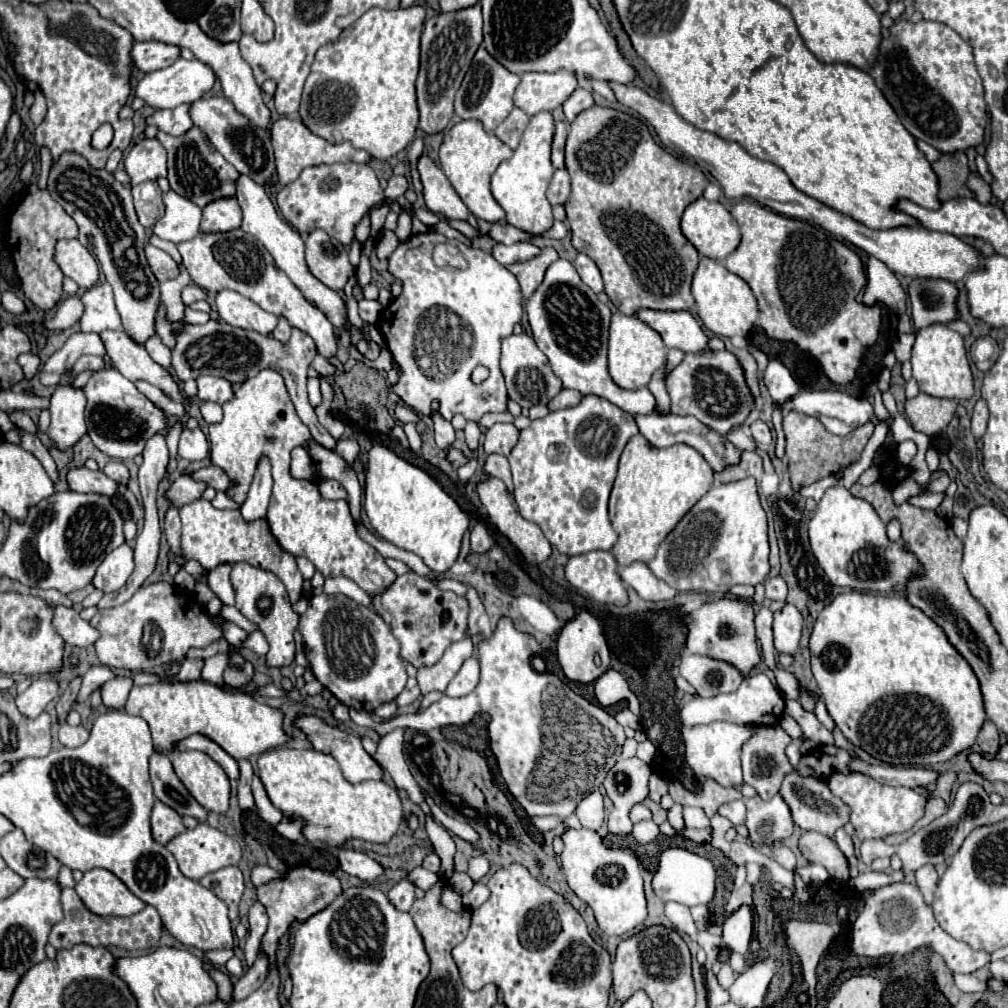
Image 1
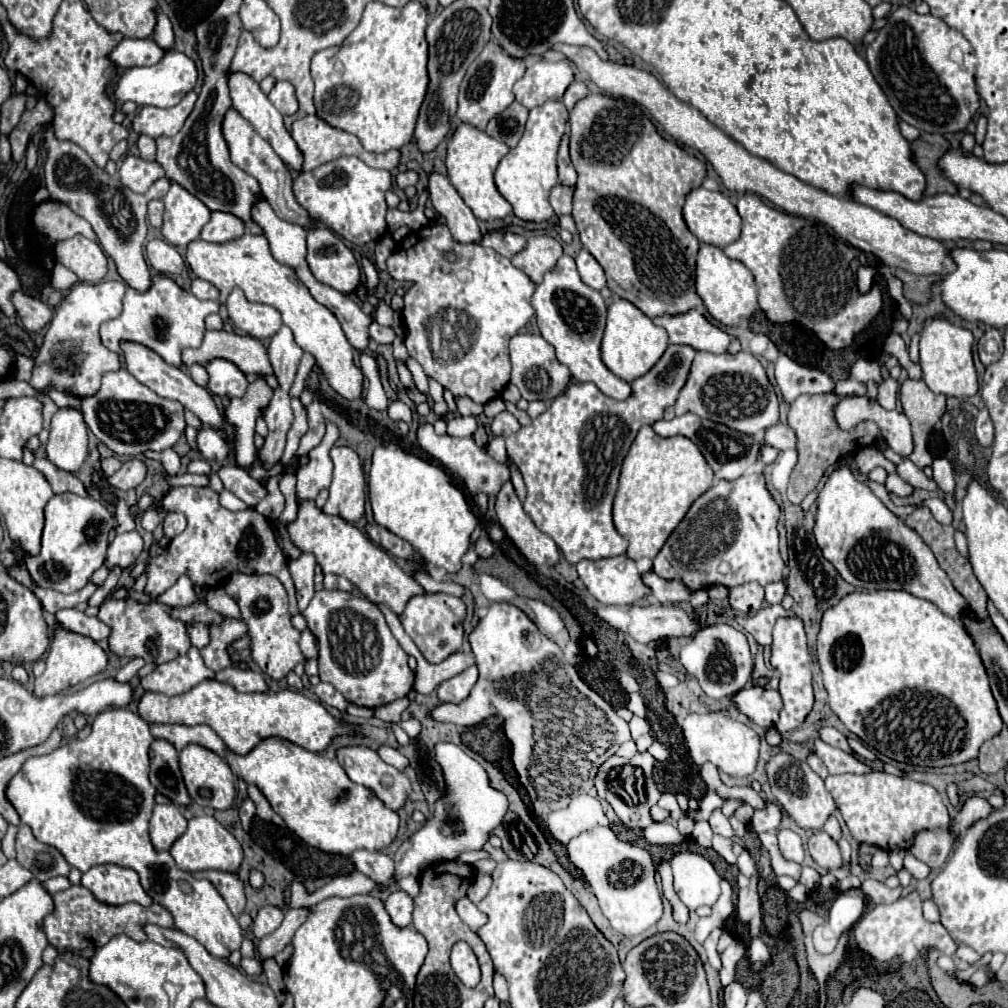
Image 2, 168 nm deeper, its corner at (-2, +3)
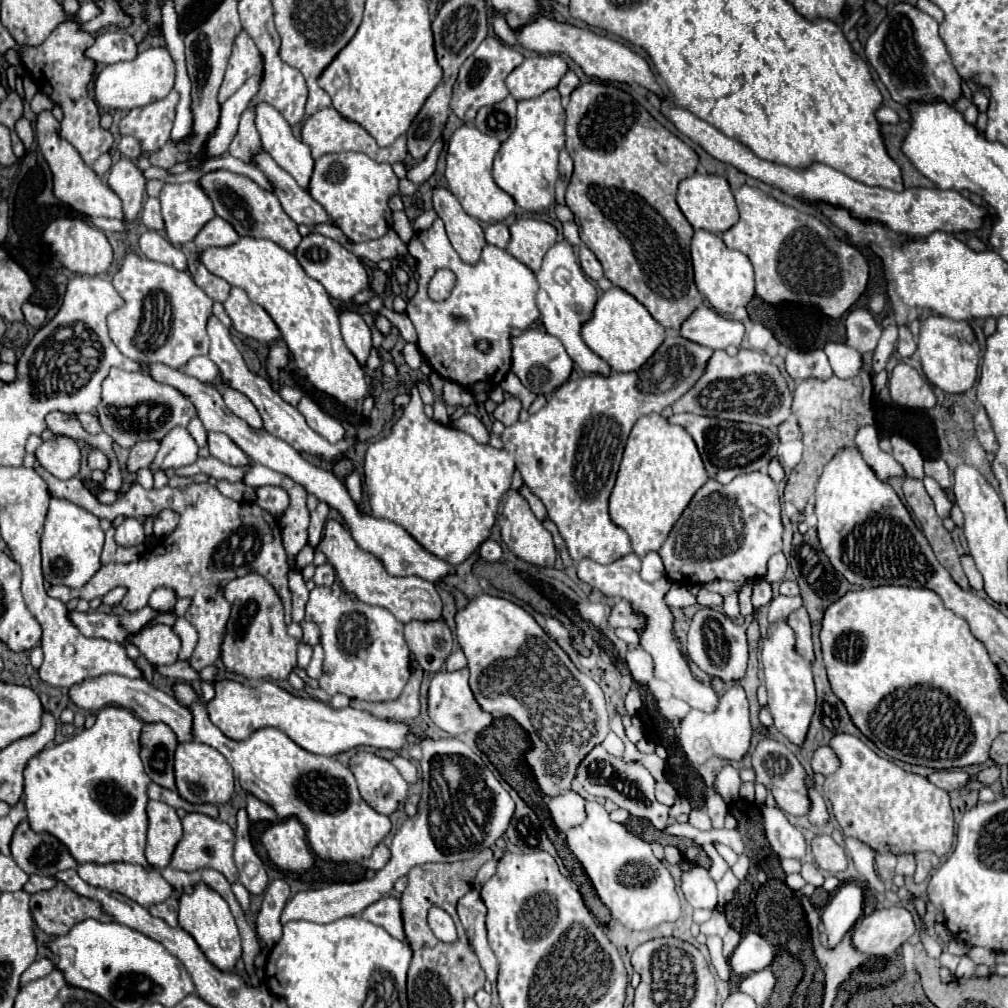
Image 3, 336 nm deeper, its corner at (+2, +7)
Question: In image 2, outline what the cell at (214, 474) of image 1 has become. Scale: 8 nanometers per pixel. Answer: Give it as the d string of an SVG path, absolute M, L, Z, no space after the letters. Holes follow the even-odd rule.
M222 466L218 470L218 476L224 482L224 488L244 500L248 506L256 506L268 494L260 482L250 478L248 472L238 466Z

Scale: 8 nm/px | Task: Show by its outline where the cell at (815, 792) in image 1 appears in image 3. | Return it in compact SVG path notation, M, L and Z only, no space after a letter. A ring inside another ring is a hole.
M770 738L760 740L752 754L752 766L756 772L756 780L772 792L772 796L782 812L792 814L792 816L806 816L810 812L812 802L808 796L808 790L810 790L812 782L808 780L808 774L806 774L804 766L800 764L800 760L796 758L796 754L786 744L770 740Z

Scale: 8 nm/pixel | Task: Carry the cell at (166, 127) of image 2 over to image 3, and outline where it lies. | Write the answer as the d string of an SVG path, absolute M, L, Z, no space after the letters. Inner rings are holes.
M172 90L160 102L132 108L120 120L120 134L122 136L132 134L142 144L142 150L146 152L142 156L148 156L150 152L158 150L170 138L176 104L178 104L178 92Z

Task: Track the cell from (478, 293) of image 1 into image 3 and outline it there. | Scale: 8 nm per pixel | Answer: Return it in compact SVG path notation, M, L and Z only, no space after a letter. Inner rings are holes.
M440 218L434 220L434 224L428 230L416 232L412 236L412 240L408 242L408 254L416 260L416 270L418 270L420 278L418 278L418 292L408 300L406 314L416 328L418 348L420 348L422 356L426 358L426 362L432 366L432 370L436 374L440 374L446 380L458 382L462 388L466 388L474 394L494 390L496 386L500 386L504 376L510 372L510 332L512 332L512 328L526 330L532 322L536 322L540 318L540 312L536 308L538 282L536 282L534 272L530 268L526 268L522 262L518 262L514 256L510 256L506 250L500 250L492 244L484 246L482 256L476 264L462 262L460 256L456 254L456 250L452 248ZM440 268L452 270L456 274L456 284L454 284L450 298L446 298L444 302L432 302L430 296L426 294L426 288L428 288L430 278ZM482 340L490 344L488 352L482 352L476 348L476 344Z

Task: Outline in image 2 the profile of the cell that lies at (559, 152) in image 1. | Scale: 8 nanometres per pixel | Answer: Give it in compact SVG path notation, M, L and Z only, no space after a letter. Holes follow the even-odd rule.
M564 134L562 142L560 142L560 152L558 152L558 174L560 174L560 182L564 186L574 186L576 184L576 170L570 162L568 156L568 136Z

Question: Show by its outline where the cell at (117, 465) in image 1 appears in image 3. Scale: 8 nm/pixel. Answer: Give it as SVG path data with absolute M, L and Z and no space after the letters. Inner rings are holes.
M94 450L94 452L90 452L90 456L88 456L88 466L92 468L92 470L108 470L108 456L106 454L102 454L100 450Z

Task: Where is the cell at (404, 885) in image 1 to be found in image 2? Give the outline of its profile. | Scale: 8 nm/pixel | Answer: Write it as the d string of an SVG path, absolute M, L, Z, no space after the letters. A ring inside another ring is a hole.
M402 890L390 892L390 896L384 902L384 908L394 926L398 928L412 926L412 898L406 892Z

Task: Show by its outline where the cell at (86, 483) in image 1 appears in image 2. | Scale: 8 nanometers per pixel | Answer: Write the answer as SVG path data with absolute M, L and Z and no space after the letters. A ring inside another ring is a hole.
M132 458L124 462L116 474L108 476L108 482L120 490L130 490L130 488L136 488L146 478L146 472L148 472L146 464L138 458Z

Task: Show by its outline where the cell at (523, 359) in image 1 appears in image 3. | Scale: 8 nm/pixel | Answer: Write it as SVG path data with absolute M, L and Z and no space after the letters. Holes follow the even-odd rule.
M524 330L520 336L512 338L512 372L520 378L520 382L534 394L550 396L560 384L564 384L572 372L574 362L566 354L562 342L544 330Z

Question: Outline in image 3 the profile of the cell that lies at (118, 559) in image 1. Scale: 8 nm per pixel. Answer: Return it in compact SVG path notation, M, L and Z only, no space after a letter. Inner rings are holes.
M126 518L118 528L116 528L116 542L124 548L128 546L136 546L144 542L144 528L142 522L136 518Z

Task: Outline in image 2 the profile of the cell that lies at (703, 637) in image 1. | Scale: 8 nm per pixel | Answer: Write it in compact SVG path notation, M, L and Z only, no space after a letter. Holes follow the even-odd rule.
M650 604L650 606L632 606L628 610L632 622L628 626L628 634L640 642L648 644L656 638L682 638L696 632L698 622L694 614L686 614L678 606L662 606L662 604Z

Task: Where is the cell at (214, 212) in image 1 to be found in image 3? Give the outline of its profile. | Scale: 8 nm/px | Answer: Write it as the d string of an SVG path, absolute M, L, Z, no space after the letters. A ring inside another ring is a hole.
M214 216L214 220L210 220L194 238L194 244L204 250L208 246L230 246L238 240L238 232L232 228L230 222L222 220L220 216Z

